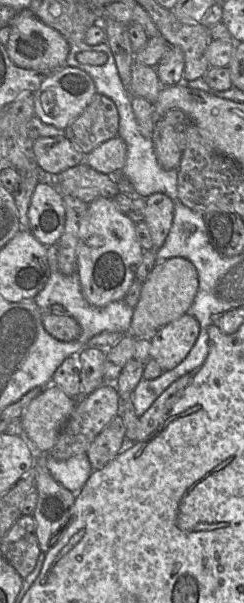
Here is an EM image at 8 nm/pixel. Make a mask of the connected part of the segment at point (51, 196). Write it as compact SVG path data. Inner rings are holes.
M39 182L33 192L28 218L30 230L43 245L55 245L65 228L65 207L60 191L48 182Z

